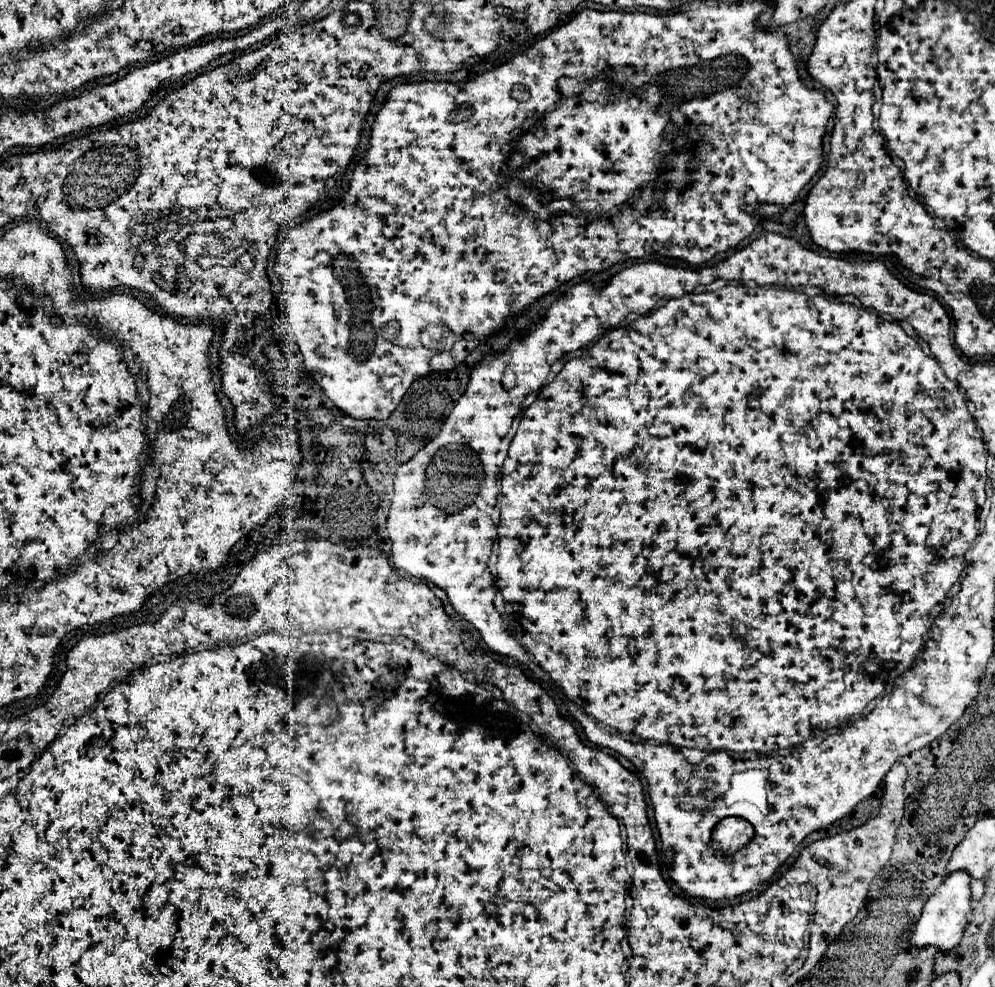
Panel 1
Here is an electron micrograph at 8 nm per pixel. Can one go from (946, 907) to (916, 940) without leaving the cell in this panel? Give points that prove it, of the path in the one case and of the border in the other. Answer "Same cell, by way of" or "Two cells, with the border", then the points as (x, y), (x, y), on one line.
Same cell, by way of (933, 913)

